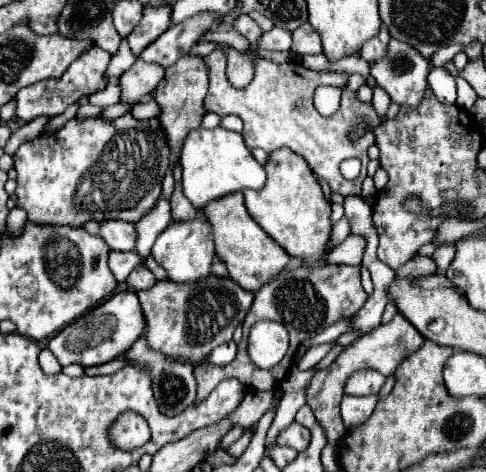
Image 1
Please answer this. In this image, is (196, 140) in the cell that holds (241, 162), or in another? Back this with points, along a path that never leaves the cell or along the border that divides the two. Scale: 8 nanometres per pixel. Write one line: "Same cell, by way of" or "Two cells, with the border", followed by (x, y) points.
Same cell, by way of (228, 154)

